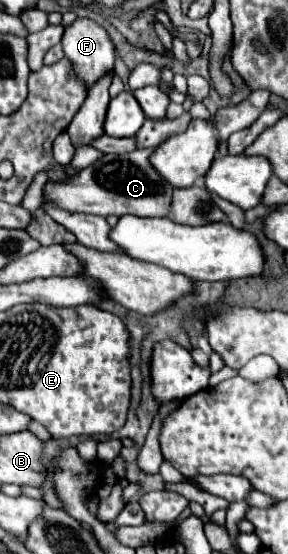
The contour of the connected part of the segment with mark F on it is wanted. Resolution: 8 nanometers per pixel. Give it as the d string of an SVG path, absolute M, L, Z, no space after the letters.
M76 18L66 26L62 46L76 74L88 86L114 68L114 44L106 28L90 18Z

